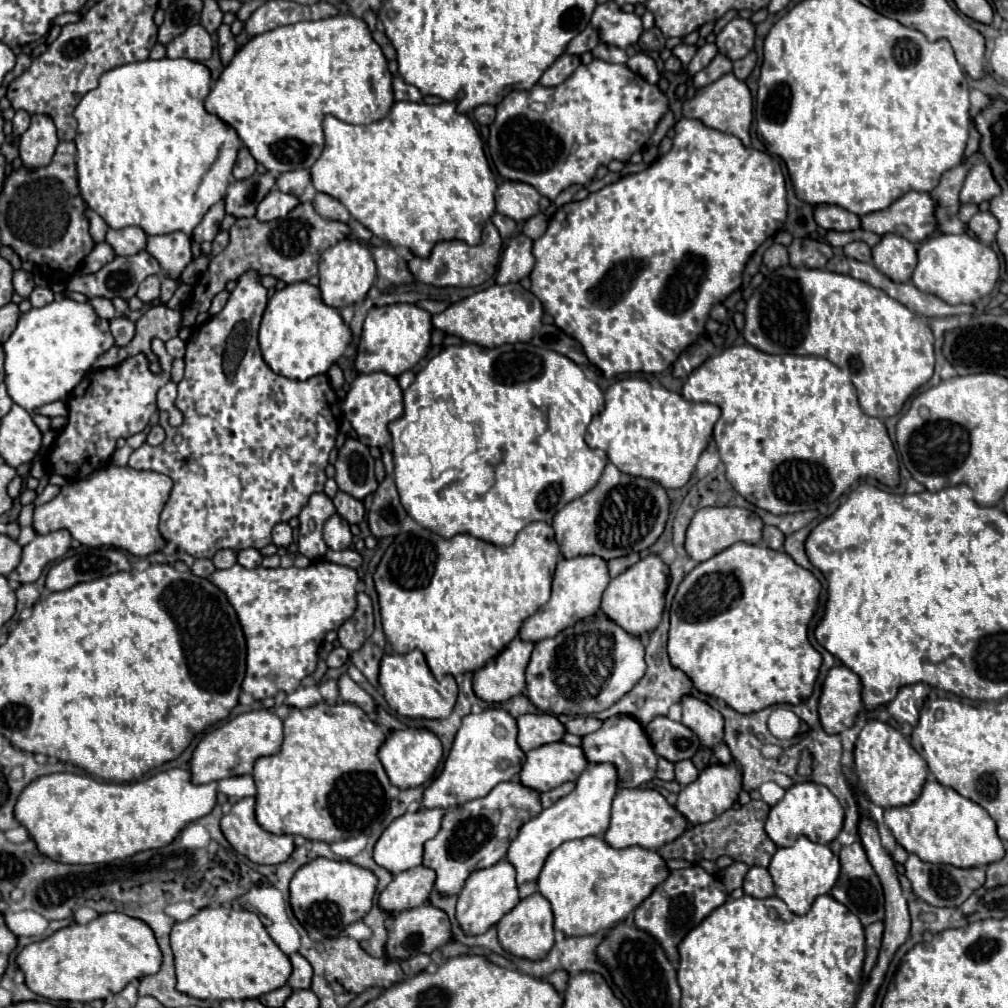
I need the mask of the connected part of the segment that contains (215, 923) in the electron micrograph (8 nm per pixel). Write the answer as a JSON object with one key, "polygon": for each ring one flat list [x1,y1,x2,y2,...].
{"polygon":[[207,906,185,922,175,922,171,930,171,950,175,956,177,990,201,1000,247,1000,259,998,275,988,281,988,289,974,291,962,271,940,259,916,249,910,233,910,223,906]]}

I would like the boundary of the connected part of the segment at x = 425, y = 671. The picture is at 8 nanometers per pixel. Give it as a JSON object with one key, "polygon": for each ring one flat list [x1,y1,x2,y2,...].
{"polygon":[[411,650,407,654,385,654,381,658,379,684,383,688,387,704,407,718,447,718,457,700,455,680,449,676,443,684,437,682,421,650]]}

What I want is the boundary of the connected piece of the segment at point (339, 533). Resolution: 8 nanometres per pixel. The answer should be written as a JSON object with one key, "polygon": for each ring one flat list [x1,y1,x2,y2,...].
{"polygon":[[331,516,327,522,325,522,325,528,323,528,323,540,325,544,331,548,331,550,345,550,349,548,351,544,351,530,349,530,349,524,341,518,341,516]]}

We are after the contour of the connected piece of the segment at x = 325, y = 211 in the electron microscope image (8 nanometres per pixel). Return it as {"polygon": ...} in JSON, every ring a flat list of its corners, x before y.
{"polygon":[[317,194,317,196,313,198,313,206,315,206,315,210,317,210,323,218,339,220,339,222,349,222,349,220,351,220,351,214,347,212,347,208,345,208,339,200,335,200,335,198,327,196,327,194]]}

